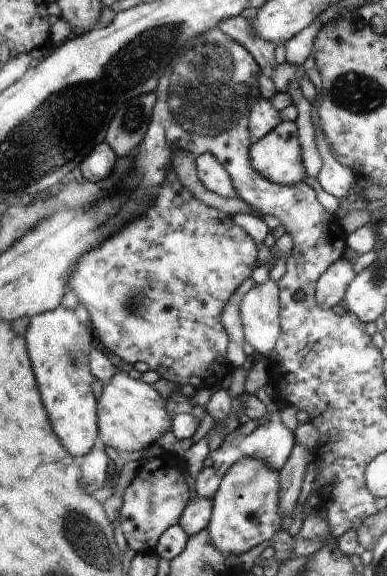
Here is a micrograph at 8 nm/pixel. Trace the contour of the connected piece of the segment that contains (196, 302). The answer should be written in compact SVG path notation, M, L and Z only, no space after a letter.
M170 168L165 175L165 179L162 183L161 189L157 192L156 197L153 199L154 205L150 209L145 211L145 214L140 214L137 218L134 218L132 222L128 223L124 227L124 231L121 234L114 235L106 247L98 247L98 251L90 251L90 255L86 255L85 258L78 259L78 265L74 267L74 275L70 275L70 285L67 291L74 291L77 295L78 303L82 303L88 313L90 313L89 320L91 325L94 326L94 331L98 334L100 340L100 348L103 348L106 352L112 352L114 355L118 355L120 359L131 363L133 366L142 362L146 366L149 366L151 370L160 374L160 379L169 380L174 382L179 387L184 385L192 385L195 390L204 390L207 388L214 391L220 390L220 381L224 375L232 373L234 367L228 367L228 345L230 339L228 333L224 330L222 321L220 321L223 310L230 302L233 294L240 288L240 285L250 275L252 275L252 269L254 269L254 263L256 263L256 245L252 243L252 239L222 211L209 207L206 203L196 199L182 183L180 183L179 177L175 174L173 168Z

